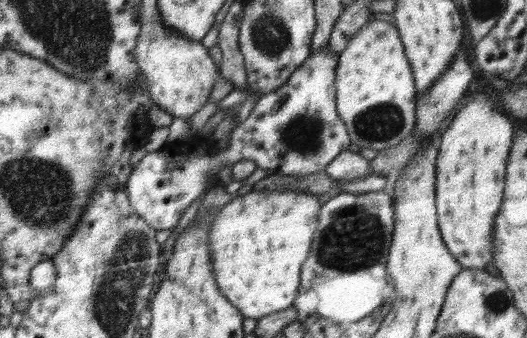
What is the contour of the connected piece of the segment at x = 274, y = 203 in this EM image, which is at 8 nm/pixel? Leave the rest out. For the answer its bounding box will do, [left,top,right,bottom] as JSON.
[209,190,321,318]

